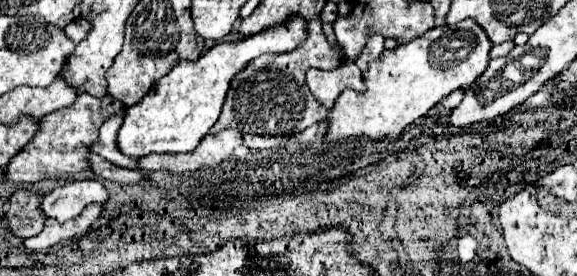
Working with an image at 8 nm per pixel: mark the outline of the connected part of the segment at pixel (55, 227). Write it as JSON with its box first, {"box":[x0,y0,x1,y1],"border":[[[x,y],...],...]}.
{"box":[24,204,104,252],"border":[[[90,204],[76,218],[72,218],[68,222],[62,222],[62,224],[58,220],[54,220],[54,218],[48,218],[44,230],[38,236],[26,238],[24,246],[28,250],[32,250],[32,252],[42,252],[42,250],[48,250],[50,246],[54,246],[54,244],[58,244],[62,240],[84,234],[90,228],[90,224],[100,216],[102,208],[104,208],[104,204]]]}

